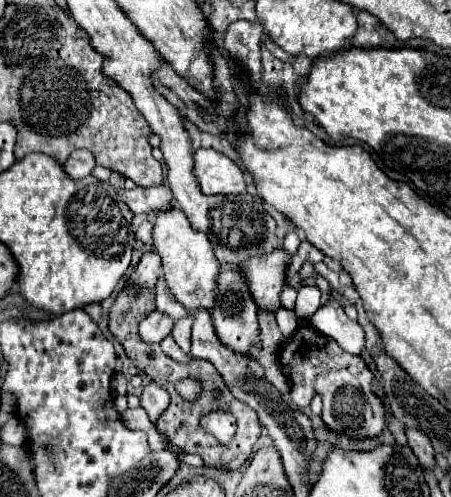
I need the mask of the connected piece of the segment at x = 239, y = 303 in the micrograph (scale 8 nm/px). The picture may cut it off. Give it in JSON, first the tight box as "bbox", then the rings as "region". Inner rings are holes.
{"bbox":[211,265,259,353],"region":[[[223,265],[223,273],[219,275],[219,293],[215,295],[215,309],[211,311],[211,319],[219,339],[235,353],[249,353],[251,343],[257,341],[257,311],[259,309],[249,295],[243,273],[229,265]]]}

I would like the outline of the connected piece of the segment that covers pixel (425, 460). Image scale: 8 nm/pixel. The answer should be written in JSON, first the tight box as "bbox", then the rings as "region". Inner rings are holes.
{"bbox":[405,427,435,469],"region":[[[405,427],[405,435],[407,435],[409,447],[417,455],[417,459],[423,465],[427,465],[427,467],[433,469],[435,467],[435,459],[433,459],[433,447],[431,447],[429,437],[423,431],[419,431],[419,429],[407,429],[407,427]]]}

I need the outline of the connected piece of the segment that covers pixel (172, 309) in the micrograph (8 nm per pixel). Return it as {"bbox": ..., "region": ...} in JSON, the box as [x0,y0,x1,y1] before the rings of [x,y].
{"bbox":[155,277,187,321],"region":[[[159,277],[157,283],[157,293],[155,293],[155,301],[157,301],[157,309],[163,309],[163,313],[167,313],[169,317],[175,317],[175,321],[179,321],[181,317],[187,315],[187,311],[183,309],[183,305],[179,305],[179,301],[175,301],[171,289],[165,283],[165,277]]]}

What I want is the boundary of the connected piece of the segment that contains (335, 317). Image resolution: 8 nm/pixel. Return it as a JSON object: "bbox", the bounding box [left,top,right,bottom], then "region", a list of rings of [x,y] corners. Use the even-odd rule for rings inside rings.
{"bbox":[311,301,365,357],"region":[[[327,301],[327,305],[319,307],[319,311],[311,317],[311,325],[335,339],[345,351],[357,353],[359,357],[365,355],[365,333],[357,321],[351,321],[337,301]]]}

